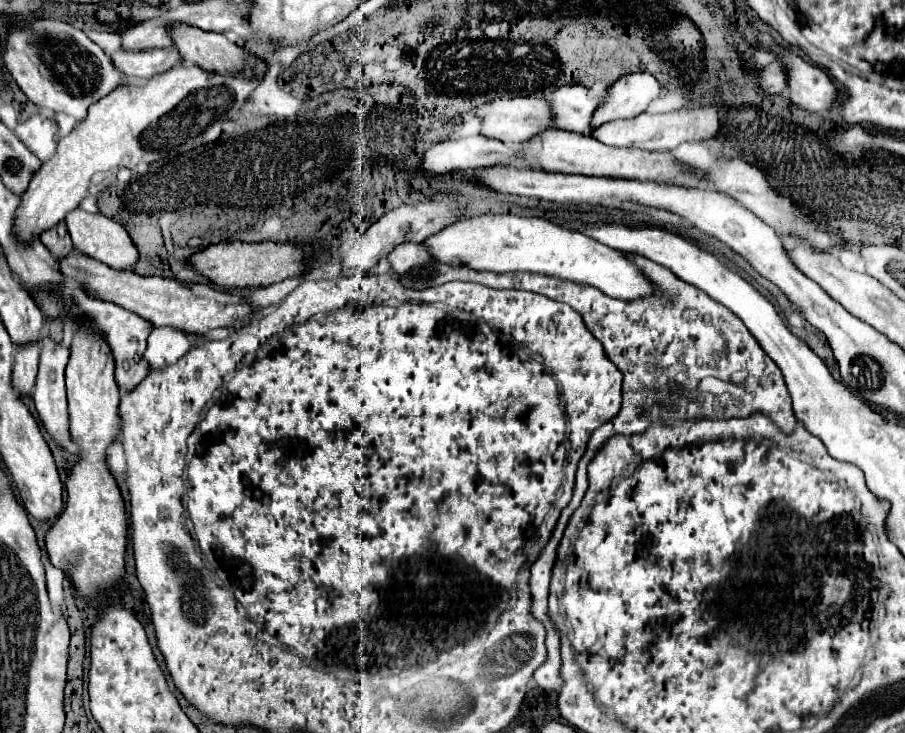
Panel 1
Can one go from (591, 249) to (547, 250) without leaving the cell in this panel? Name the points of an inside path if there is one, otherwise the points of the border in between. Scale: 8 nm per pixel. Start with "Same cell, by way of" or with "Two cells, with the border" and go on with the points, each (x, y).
Same cell, by way of (547, 249)

